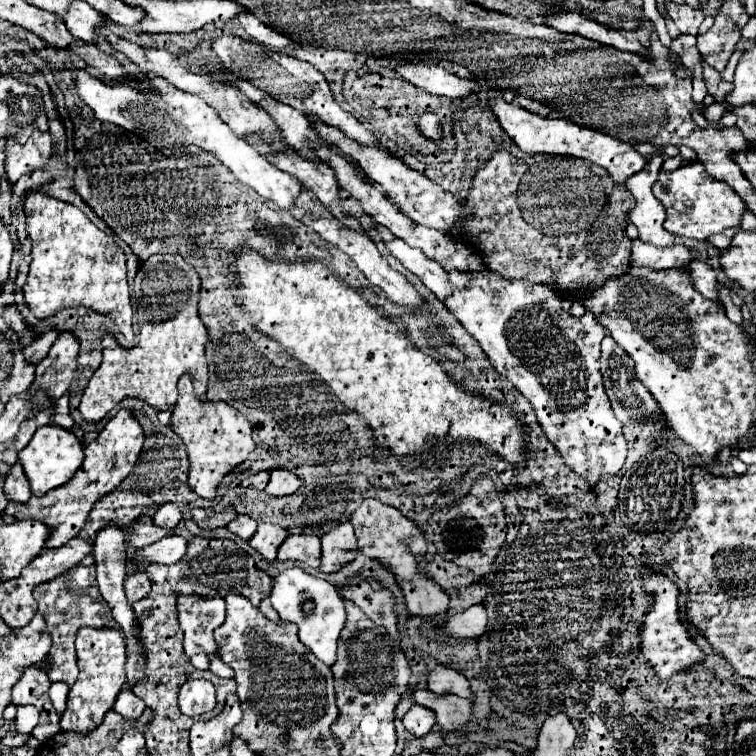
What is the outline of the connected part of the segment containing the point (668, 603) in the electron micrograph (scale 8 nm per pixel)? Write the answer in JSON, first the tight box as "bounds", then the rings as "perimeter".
{"bounds":[641,573,705,681],"perimeter":[[[645,573],[643,581],[645,581],[647,591],[653,593],[653,609],[651,609],[651,613],[645,615],[645,627],[641,633],[641,653],[647,661],[651,661],[657,677],[667,681],[677,671],[691,667],[695,663],[701,663],[705,659],[705,655],[697,647],[697,643],[687,635],[685,625],[679,621],[679,611],[677,611],[679,591],[677,591],[677,587],[661,573]]]}

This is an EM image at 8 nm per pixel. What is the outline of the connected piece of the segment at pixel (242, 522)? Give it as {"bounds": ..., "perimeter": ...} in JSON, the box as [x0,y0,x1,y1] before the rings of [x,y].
{"bounds":[227,515,257,541],"perimeter":[[[237,515],[237,519],[231,525],[227,525],[227,529],[237,537],[241,537],[243,541],[249,541],[251,535],[257,531],[257,521],[247,515]]]}

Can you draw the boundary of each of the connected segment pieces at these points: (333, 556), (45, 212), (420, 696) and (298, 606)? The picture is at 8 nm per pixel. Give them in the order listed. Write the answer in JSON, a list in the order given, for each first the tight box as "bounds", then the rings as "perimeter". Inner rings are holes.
[{"bounds":[321,523,357,573],"perimeter":[[[351,523],[337,525],[331,533],[323,535],[323,553],[321,553],[321,571],[335,573],[345,563],[351,563],[357,555],[357,539]]]},{"bounds":[23,191,133,341],"perimeter":[[[39,191],[25,197],[27,235],[33,241],[31,271],[23,285],[23,301],[33,311],[35,319],[53,317],[67,307],[85,307],[95,313],[109,315],[127,341],[133,339],[131,303],[125,279],[123,249],[99,231],[81,209],[61,203]]]},{"bounds":[413,689,473,731],"perimeter":[[[415,689],[413,701],[417,705],[431,709],[437,715],[437,723],[445,731],[455,731],[455,729],[465,727],[471,717],[471,707],[473,707],[469,699],[461,699],[455,695],[435,695],[427,689]]]},{"bounds":[271,565,347,667],"perimeter":[[[295,565],[295,567],[287,569],[285,573],[281,573],[279,577],[273,579],[271,605],[283,621],[291,621],[291,623],[299,625],[299,639],[303,645],[307,645],[315,653],[315,657],[319,657],[329,667],[335,663],[337,641],[339,641],[339,635],[345,627],[347,613],[345,613],[343,597],[339,595],[339,591],[331,583],[327,583],[325,579],[319,579],[315,575],[309,575],[305,569]],[[305,601],[311,601],[315,605],[311,615],[307,615],[303,611]]]}]

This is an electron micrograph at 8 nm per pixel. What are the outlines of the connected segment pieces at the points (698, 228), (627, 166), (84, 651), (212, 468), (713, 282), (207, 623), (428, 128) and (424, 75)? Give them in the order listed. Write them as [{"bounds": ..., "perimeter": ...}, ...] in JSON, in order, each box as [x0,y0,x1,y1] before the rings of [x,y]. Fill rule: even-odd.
[{"bounds":[653,161,747,239],"perimeter":[[[699,161],[687,163],[671,173],[659,173],[657,183],[653,185],[653,193],[663,203],[667,213],[663,227],[679,237],[707,239],[709,235],[721,233],[727,227],[737,227],[743,213],[747,211],[739,195],[727,183],[709,177],[703,163]]]},{"bounds":[489,99,647,183],"perimeter":[[[489,99],[489,107],[491,107],[493,115],[497,117],[501,129],[527,155],[549,153],[549,155],[569,155],[569,157],[585,159],[585,161],[591,161],[595,165],[605,167],[615,183],[627,181],[631,175],[639,173],[647,163],[647,157],[639,155],[635,151],[635,147],[631,147],[629,143],[617,141],[617,139],[613,139],[613,137],[609,137],[605,133],[595,131],[595,129],[581,127],[581,125],[575,125],[575,123],[565,121],[565,119],[541,117],[541,115],[535,115],[535,113],[515,105],[515,103],[507,103],[503,99]]]},{"bounds":[61,627,127,735],"perimeter":[[[81,627],[77,631],[75,649],[77,649],[79,677],[77,677],[77,683],[69,691],[67,711],[61,717],[61,729],[87,735],[103,721],[103,715],[113,707],[119,691],[125,685],[123,663],[127,661],[127,655],[125,655],[127,651],[125,651],[123,633],[111,627],[101,627],[101,629]]]},{"bounds":[169,375,255,499],"perimeter":[[[183,375],[179,379],[179,399],[173,407],[169,425],[181,437],[187,449],[187,483],[203,499],[215,499],[217,487],[223,481],[223,477],[231,473],[237,465],[241,465],[255,447],[251,439],[251,423],[229,403],[211,403],[197,399],[189,375]]]},{"bounds":[683,259,717,301],"perimeter":[[[693,259],[693,261],[687,263],[683,269],[691,275],[693,287],[695,287],[705,299],[713,299],[713,301],[717,299],[717,279],[715,279],[715,271],[713,271],[707,263]]]},{"bounds":[177,595,225,657],"perimeter":[[[177,595],[179,625],[185,633],[183,649],[189,657],[197,653],[219,655],[219,645],[213,639],[215,627],[225,619],[225,603],[221,597],[203,599],[195,595]]]},{"bounds":[417,113,445,141],"perimeter":[[[423,113],[423,115],[419,117],[419,121],[417,121],[417,129],[419,129],[419,133],[421,133],[425,139],[429,139],[429,141],[441,141],[441,139],[445,137],[439,119],[437,119],[433,113]]]},{"bounds":[395,63,479,97],"perimeter":[[[405,63],[395,69],[407,83],[441,97],[467,97],[479,83],[461,79],[441,65],[427,65],[427,63]]]}]

